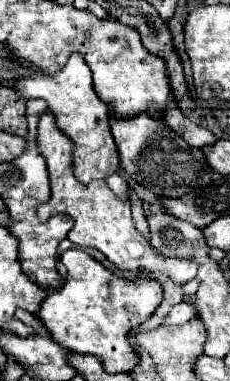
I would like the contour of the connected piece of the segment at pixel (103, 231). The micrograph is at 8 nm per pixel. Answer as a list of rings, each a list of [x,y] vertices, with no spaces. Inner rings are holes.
[[[46,111],[40,117],[38,123],[38,151],[48,163],[48,175],[50,175],[50,189],[52,197],[48,205],[56,213],[66,213],[74,219],[74,227],[68,233],[68,239],[78,247],[94,247],[100,253],[106,255],[110,263],[114,263],[120,271],[128,271],[132,275],[166,275],[176,285],[184,285],[190,279],[196,277],[198,265],[194,261],[182,261],[182,259],[170,259],[162,253],[158,253],[136,229],[132,213],[130,213],[130,201],[124,197],[114,195],[114,191],[106,185],[106,181],[90,181],[88,185],[82,185],[72,175],[72,155],[68,147],[74,147],[74,143],[56,127],[54,117],[50,111]]]

